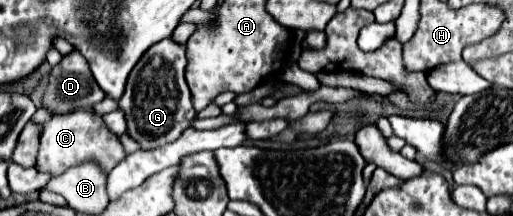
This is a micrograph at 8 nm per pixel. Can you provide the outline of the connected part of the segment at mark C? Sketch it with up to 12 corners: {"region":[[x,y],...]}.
{"region":[[80,109],[42,127],[36,169],[58,177],[124,157],[102,117]]}

